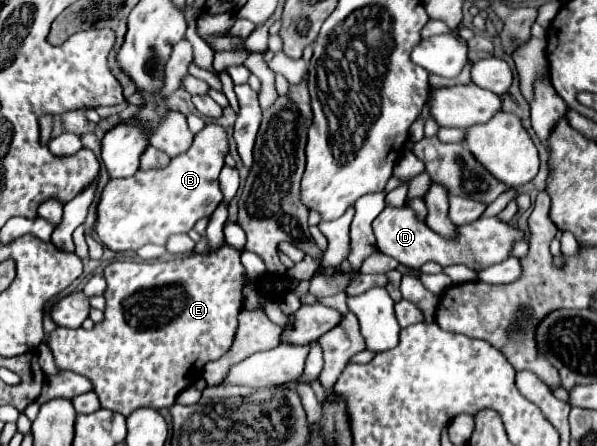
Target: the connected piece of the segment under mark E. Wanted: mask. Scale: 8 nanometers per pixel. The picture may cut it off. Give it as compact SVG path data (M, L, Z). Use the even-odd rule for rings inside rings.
M223 245L217 251L211 253L203 253L203 255L187 255L187 257L177 257L171 261L153 261L153 263L137 263L137 261L113 261L105 267L103 271L105 281L107 281L107 289L103 293L105 297L105 317L101 323L95 323L91 331L77 327L77 329L65 329L65 327L57 327L55 331L51 331L51 335L45 339L45 343L49 345L51 353L53 353L53 361L59 369L69 369L75 371L79 375L85 375L91 379L93 383L93 391L97 393L101 407L117 411L121 415L129 415L133 413L137 407L153 407L153 409L165 409L171 407L175 403L175 397L189 385L197 383L201 379L201 369L205 367L205 363L215 361L217 357L225 355L229 351L229 345L233 345L233 335L237 333L237 313L243 309L243 287L245 287L245 267L241 265L241 251L231 247L231 245Z

